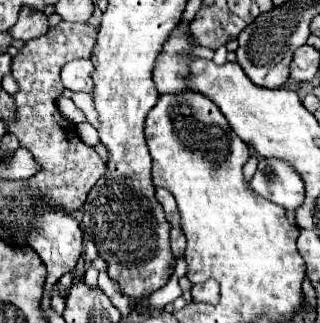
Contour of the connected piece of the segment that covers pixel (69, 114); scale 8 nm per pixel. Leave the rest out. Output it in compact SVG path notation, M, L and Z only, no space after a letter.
M59 97L59 111L61 111L61 115L63 117L67 117L71 123L85 123L87 119L85 119L85 115L83 115L83 111L71 101L71 99L65 99L65 97Z

